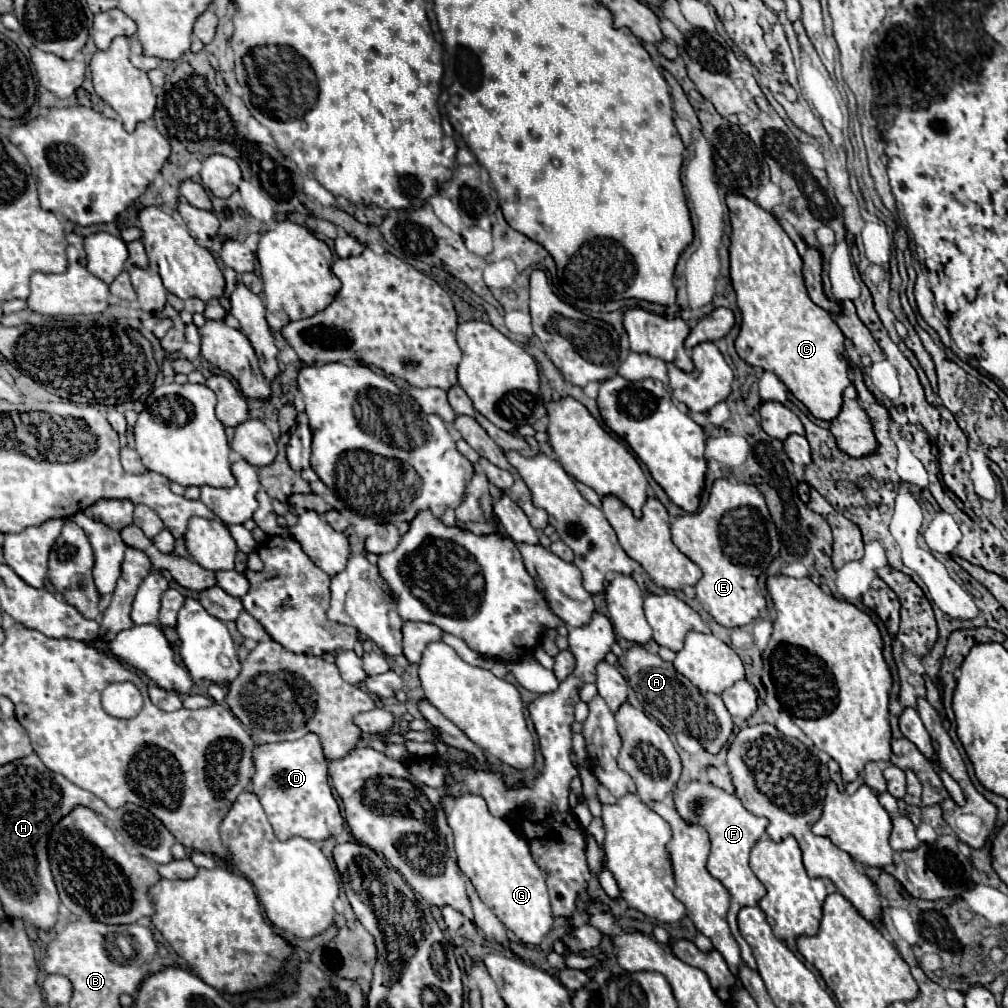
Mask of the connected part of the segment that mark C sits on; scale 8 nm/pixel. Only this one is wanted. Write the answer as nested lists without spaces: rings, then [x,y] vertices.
[[[728,194],[726,204],[730,208],[730,222],[732,222],[730,278],[738,298],[738,308],[742,312],[742,326],[736,338],[736,352],[750,366],[774,372],[788,386],[788,390],[812,412],[812,416],[830,422],[838,416],[842,408],[844,388],[852,384],[848,378],[844,334],[832,320],[830,312],[822,310],[808,298],[802,276],[802,258],[794,242],[780,226],[780,222],[770,212],[762,210],[756,202],[740,198],[740,194]]]

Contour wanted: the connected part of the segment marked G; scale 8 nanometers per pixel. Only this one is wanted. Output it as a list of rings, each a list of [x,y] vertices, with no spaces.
[[[476,794],[454,798],[448,824],[456,840],[458,866],[470,878],[482,902],[518,936],[518,940],[538,946],[546,932],[552,930],[554,916],[546,892],[546,874],[536,866],[530,846],[518,834],[518,828],[504,818],[492,816],[484,798]]]

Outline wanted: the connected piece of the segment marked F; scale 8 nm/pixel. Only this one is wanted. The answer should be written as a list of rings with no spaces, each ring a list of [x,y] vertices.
[[[692,780],[684,788],[678,788],[672,798],[674,798],[674,806],[676,806],[676,812],[680,814],[680,818],[684,818],[688,824],[702,826],[710,836],[712,850],[708,856],[708,872],[710,872],[710,876],[720,880],[724,884],[724,888],[730,892],[732,900],[730,900],[730,910],[728,910],[728,924],[730,924],[734,940],[740,944],[744,964],[752,966],[752,970],[756,970],[756,960],[752,956],[752,950],[736,926],[736,914],[744,906],[758,906],[760,898],[766,894],[766,888],[762,886],[762,882],[754,876],[754,872],[748,866],[748,854],[750,854],[752,846],[762,836],[766,836],[768,820],[762,816],[754,816],[752,812],[748,812],[742,806],[738,796],[734,796],[710,782]]]

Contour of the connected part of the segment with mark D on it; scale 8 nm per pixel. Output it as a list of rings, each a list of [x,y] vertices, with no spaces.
[[[306,734],[294,742],[260,744],[254,748],[254,776],[252,792],[258,796],[264,812],[274,828],[276,838],[288,840],[302,836],[314,842],[338,836],[344,830],[340,806],[328,782],[328,760],[316,734]]]

